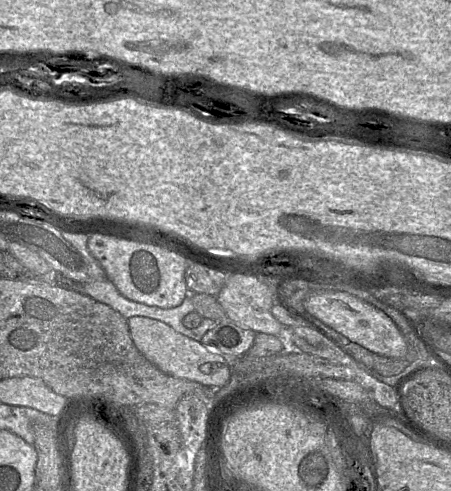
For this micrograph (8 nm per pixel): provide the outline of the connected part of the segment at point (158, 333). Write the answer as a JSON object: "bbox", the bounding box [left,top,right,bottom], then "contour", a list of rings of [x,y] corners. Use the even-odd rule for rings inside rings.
{"bbox":[127,316,231,387],"contour":[[[133,316],[127,321],[137,349],[162,372],[209,387],[223,387],[228,383],[231,377],[231,360],[229,358],[215,350],[209,350],[200,341],[175,331],[162,321],[143,316]]]}

